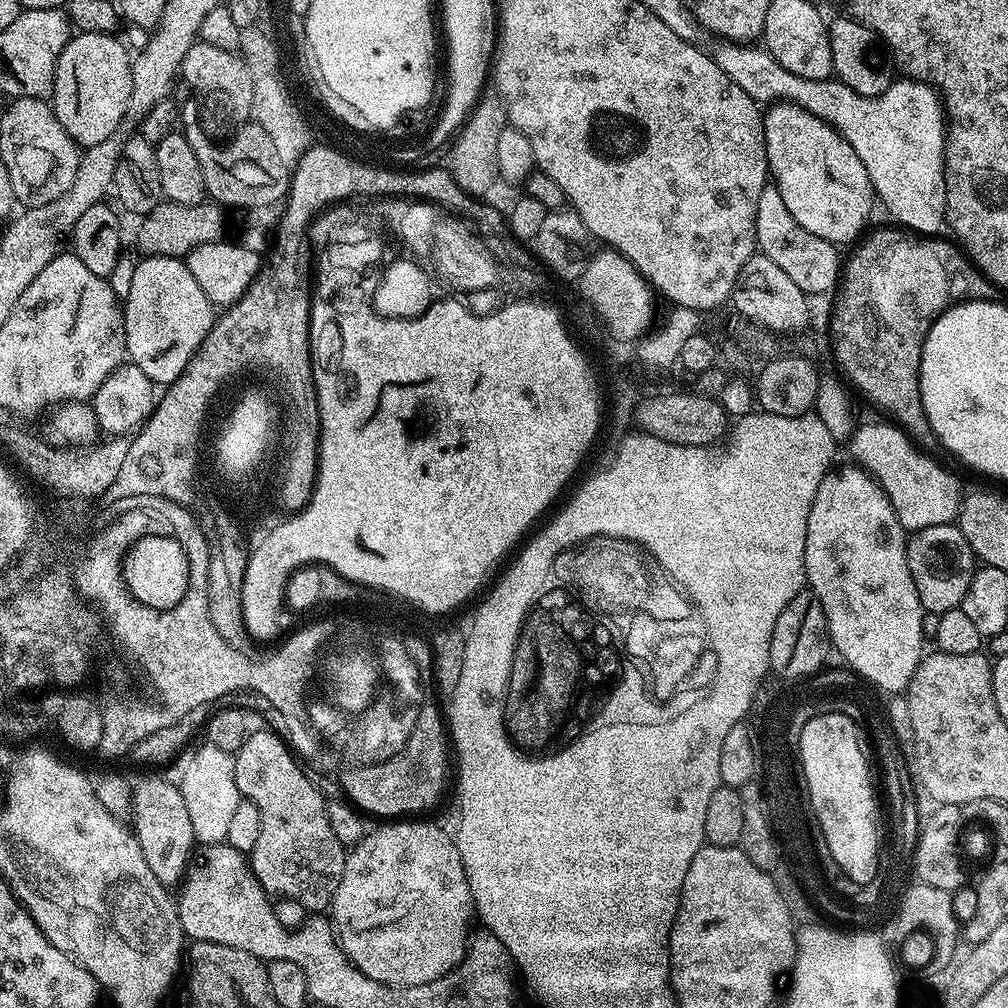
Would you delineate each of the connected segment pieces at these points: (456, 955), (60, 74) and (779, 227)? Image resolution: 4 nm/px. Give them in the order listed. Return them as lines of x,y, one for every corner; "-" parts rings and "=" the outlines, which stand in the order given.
404,818
399,822
384,822
381,824
384,825
381,828
374,829
373,832
371,829
347,853
342,870
342,882
338,882
338,890
332,899
330,919
336,929
339,942
344,948
344,953
348,955
348,959
356,965
358,970
362,970
362,974
374,978
380,984
388,984
391,988
422,986
426,982
434,982
438,978
442,978
447,972
457,968
462,962
465,952
468,951
470,939
468,927
471,926
472,920
474,924
474,909
466,870
462,866
462,858
455,839
449,833
447,836
438,825
427,824
424,818
=
80,32
62,50
56,67
50,103
58,122
77,145
106,142
122,122
130,102
132,60
130,52
106,32
=
765,186
762,190
762,198
758,198
758,214
756,215
756,247
759,255
770,258
770,262
776,263
785,274
794,281
794,286
798,286
806,294
812,292
831,293
837,287
842,275
842,256
838,253
837,245
826,242
818,238
818,234
810,234
810,230
798,226
794,222
794,214
786,210
786,202
782,202
782,194
778,194
775,186

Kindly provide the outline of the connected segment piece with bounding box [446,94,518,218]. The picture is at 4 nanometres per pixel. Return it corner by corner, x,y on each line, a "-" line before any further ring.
495,94
481,95
458,135
451,141
452,157
446,161
458,186
466,194
494,206
496,213
504,218
510,215
518,197
517,189
507,184
498,170
498,134
502,134
507,124
508,114
504,110
504,101

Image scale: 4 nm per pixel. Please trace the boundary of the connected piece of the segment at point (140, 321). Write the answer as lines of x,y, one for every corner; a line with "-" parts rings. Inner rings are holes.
144,256
141,259
141,264
137,266
132,272
132,277
128,280
128,297
123,297
122,307
124,310
124,346
126,349
126,356
131,363
138,366
138,370
142,370
142,374
146,374
146,378
150,378
153,385
167,386
180,377
182,370
186,370
186,362
190,362
192,357
198,349
200,343
206,338
206,334
212,329
214,323
214,305
206,298
206,294
202,294
202,286
198,286
198,281
195,280
194,274
190,274
187,263
183,259
175,256

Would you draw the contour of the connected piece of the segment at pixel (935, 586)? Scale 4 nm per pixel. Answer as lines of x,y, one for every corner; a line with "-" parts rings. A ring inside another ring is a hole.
955,523
926,526
911,533
908,545
908,569
914,578
920,604
925,613
939,614
954,610
966,598
972,576
978,567
975,554

